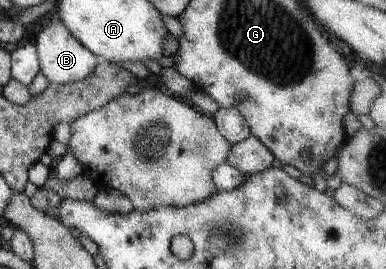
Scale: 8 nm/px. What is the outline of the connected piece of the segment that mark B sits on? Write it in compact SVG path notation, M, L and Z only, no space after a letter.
M58 20L40 28L40 34L36 34L34 38L34 46L36 46L40 74L48 82L56 85L82 80L99 61L99 58L83 47Z

